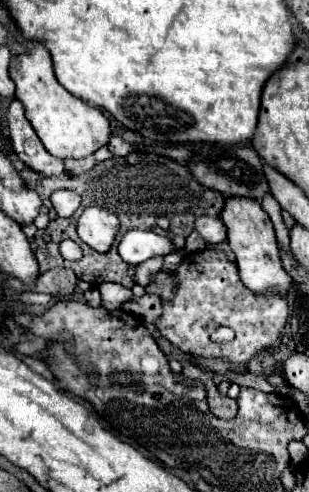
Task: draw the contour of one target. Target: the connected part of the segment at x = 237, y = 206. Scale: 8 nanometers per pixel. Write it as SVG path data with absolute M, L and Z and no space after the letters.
M228 197L224 203L224 209L220 213L220 219L228 227L228 243L236 255L236 265L238 265L242 283L256 293L266 291L266 289L278 289L280 293L284 293L288 297L288 293L292 289L292 279L282 267L274 227L272 227L268 213L262 209L262 205L256 199Z

